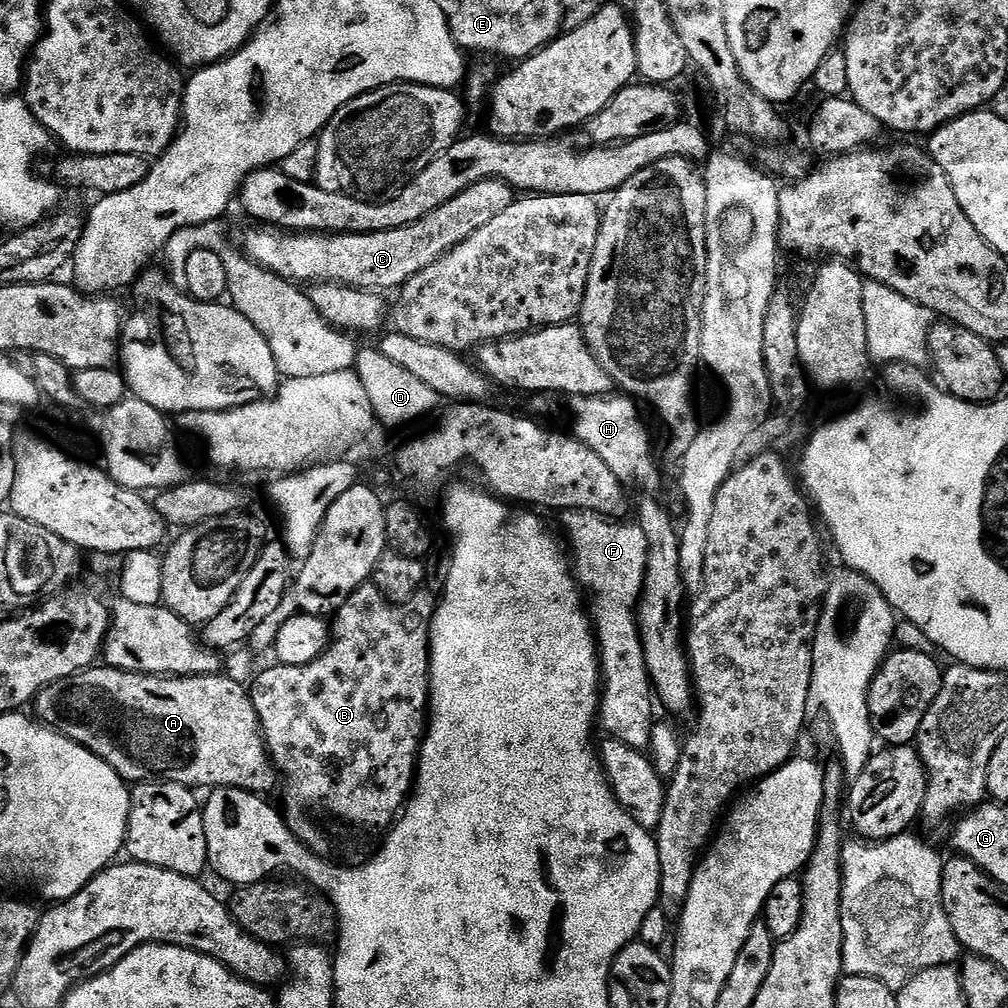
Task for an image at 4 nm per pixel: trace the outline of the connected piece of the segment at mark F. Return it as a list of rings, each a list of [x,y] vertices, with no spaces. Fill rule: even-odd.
[[[564,512],[562,518],[568,531],[567,547],[574,561],[574,575],[579,587],[592,595],[590,619],[596,633],[602,677],[599,723],[602,728],[604,724],[611,739],[620,740],[631,748],[647,749],[654,725],[654,689],[637,630],[637,604],[647,568],[646,534],[636,522],[620,524],[624,522],[594,512]]]

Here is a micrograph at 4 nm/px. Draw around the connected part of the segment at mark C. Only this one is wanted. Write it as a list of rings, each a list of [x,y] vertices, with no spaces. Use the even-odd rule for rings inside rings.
[[[484,180],[458,194],[458,198],[452,198],[446,202],[446,206],[438,206],[426,218],[414,222],[410,226],[402,226],[398,230],[386,230],[374,234],[358,234],[357,236],[338,236],[335,234],[289,234],[284,230],[260,230],[264,232],[252,232],[244,240],[243,251],[248,259],[259,264],[266,271],[280,276],[282,279],[295,282],[297,285],[316,286],[321,282],[329,285],[344,285],[347,288],[367,289],[373,293],[383,293],[383,288],[399,290],[406,281],[414,278],[426,266],[430,266],[446,255],[452,248],[466,242],[468,238],[482,226],[494,222],[498,214],[502,214],[514,203],[514,190],[503,180]]]

